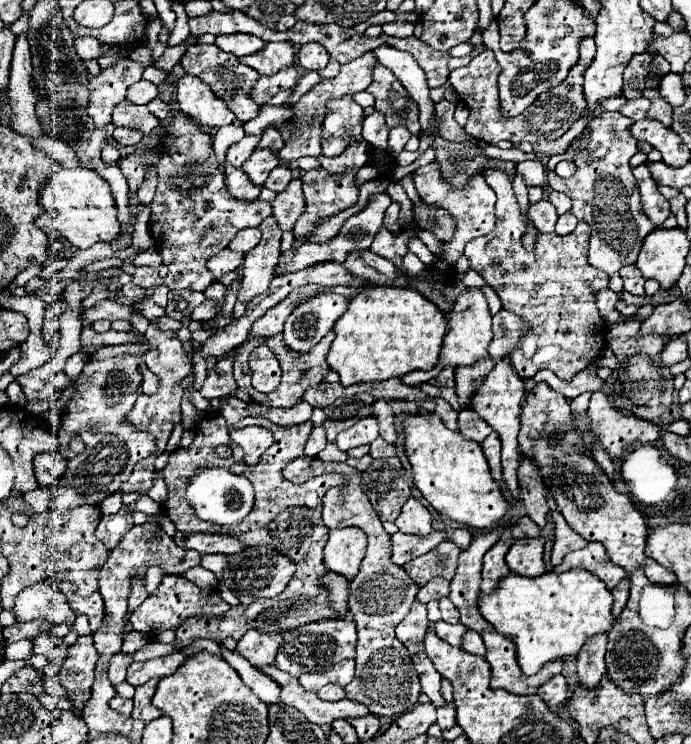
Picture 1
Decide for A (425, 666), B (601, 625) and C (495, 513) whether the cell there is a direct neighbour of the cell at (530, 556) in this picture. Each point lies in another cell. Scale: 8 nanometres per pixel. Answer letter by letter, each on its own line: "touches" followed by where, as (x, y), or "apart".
A: apart
B: touches (527, 576)
C: apart

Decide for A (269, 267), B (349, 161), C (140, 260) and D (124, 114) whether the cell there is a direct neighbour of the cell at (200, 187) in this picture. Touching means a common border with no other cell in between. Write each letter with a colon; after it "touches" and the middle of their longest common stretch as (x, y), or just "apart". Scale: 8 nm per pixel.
A: touches (264, 219)
B: apart
C: touches (160, 253)
D: touches (153, 113)

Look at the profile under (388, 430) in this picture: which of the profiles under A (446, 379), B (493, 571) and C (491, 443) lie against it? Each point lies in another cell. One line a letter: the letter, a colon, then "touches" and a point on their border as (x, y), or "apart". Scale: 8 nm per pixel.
A: apart
B: apart
C: apart

